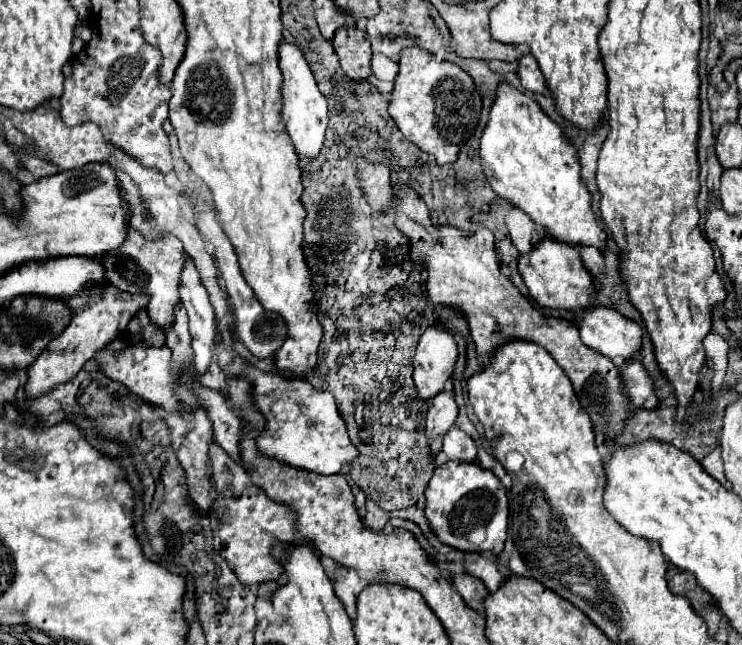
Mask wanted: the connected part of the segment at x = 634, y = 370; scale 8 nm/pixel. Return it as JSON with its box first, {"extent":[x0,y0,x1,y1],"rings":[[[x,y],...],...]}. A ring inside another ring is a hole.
{"extent":[621,360,659,410],"rings":[[[639,360],[625,362],[625,366],[621,368],[621,376],[625,380],[625,390],[631,398],[631,404],[641,408],[651,408],[651,410],[659,406],[659,396],[655,392],[653,380],[649,378],[647,370]]]}

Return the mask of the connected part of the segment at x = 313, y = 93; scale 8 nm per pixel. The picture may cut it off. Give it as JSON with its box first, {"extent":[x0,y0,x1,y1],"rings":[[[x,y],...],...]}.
{"extent":[279,40,327,156],"rings":[[[281,40],[279,44],[279,68],[283,74],[283,120],[287,126],[287,134],[291,136],[297,154],[305,154],[305,156],[317,156],[321,146],[323,146],[323,138],[325,138],[325,130],[327,130],[327,100],[325,96],[319,92],[315,76],[311,72],[311,68],[307,66],[303,52],[299,46]]]}

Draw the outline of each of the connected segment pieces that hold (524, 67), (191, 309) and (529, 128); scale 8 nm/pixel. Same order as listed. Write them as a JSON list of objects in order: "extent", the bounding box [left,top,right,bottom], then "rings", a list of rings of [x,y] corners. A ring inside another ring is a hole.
[{"extent":[519,54,549,94],"rings":[[[527,54],[519,60],[519,78],[521,78],[521,84],[525,90],[531,90],[535,94],[545,94],[549,90],[545,78],[543,78],[543,72],[539,70],[539,64],[531,54]]]},{"extent":[179,254,215,372],"rings":[[[185,254],[185,264],[179,280],[179,296],[183,308],[189,314],[189,330],[195,350],[195,366],[199,372],[205,372],[211,362],[211,352],[215,348],[215,314],[209,302],[207,290],[201,286],[199,272],[189,254]]]},{"extent":[481,84,607,250],"rings":[[[501,84],[493,102],[493,108],[489,112],[487,128],[481,136],[481,166],[485,170],[485,176],[491,184],[491,188],[505,200],[509,200],[515,208],[521,208],[525,214],[531,216],[531,220],[545,228],[547,234],[557,240],[565,242],[569,246],[595,246],[599,250],[605,250],[607,246],[607,234],[597,224],[595,214],[591,210],[591,194],[585,188],[585,182],[581,178],[581,164],[575,146],[569,142],[565,132],[559,124],[549,120],[537,102],[533,102],[527,94],[519,92],[517,88],[509,84]]]}]

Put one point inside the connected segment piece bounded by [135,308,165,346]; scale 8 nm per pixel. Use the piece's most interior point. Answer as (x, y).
(149, 333)

